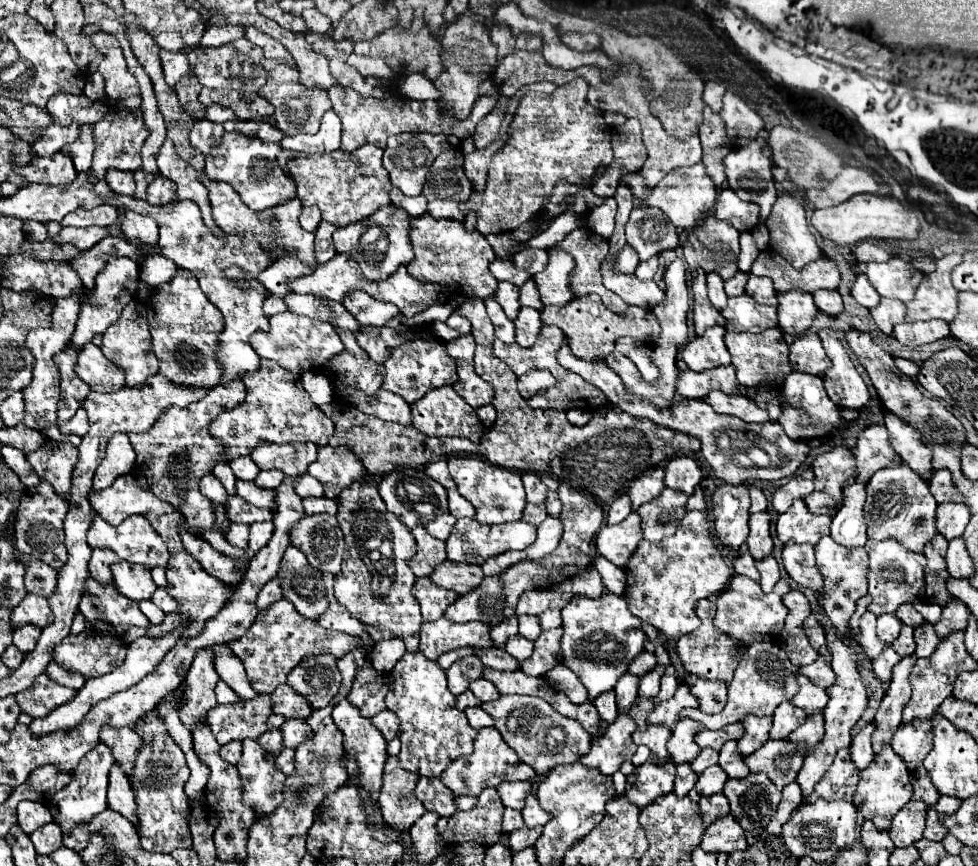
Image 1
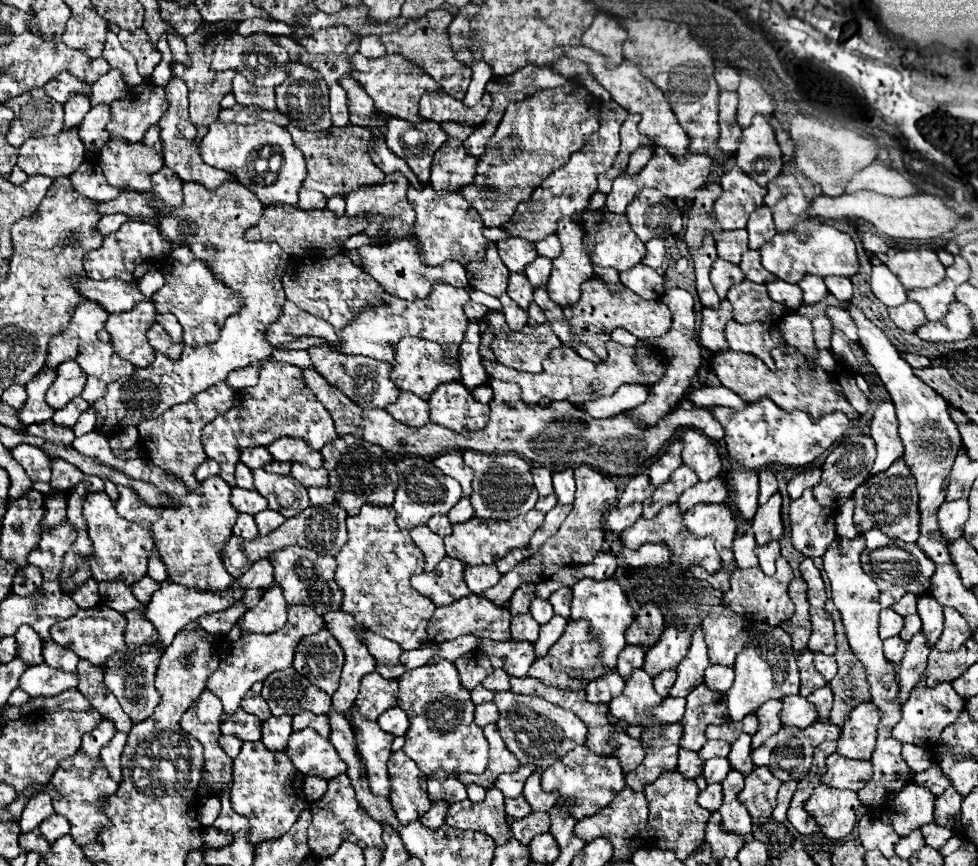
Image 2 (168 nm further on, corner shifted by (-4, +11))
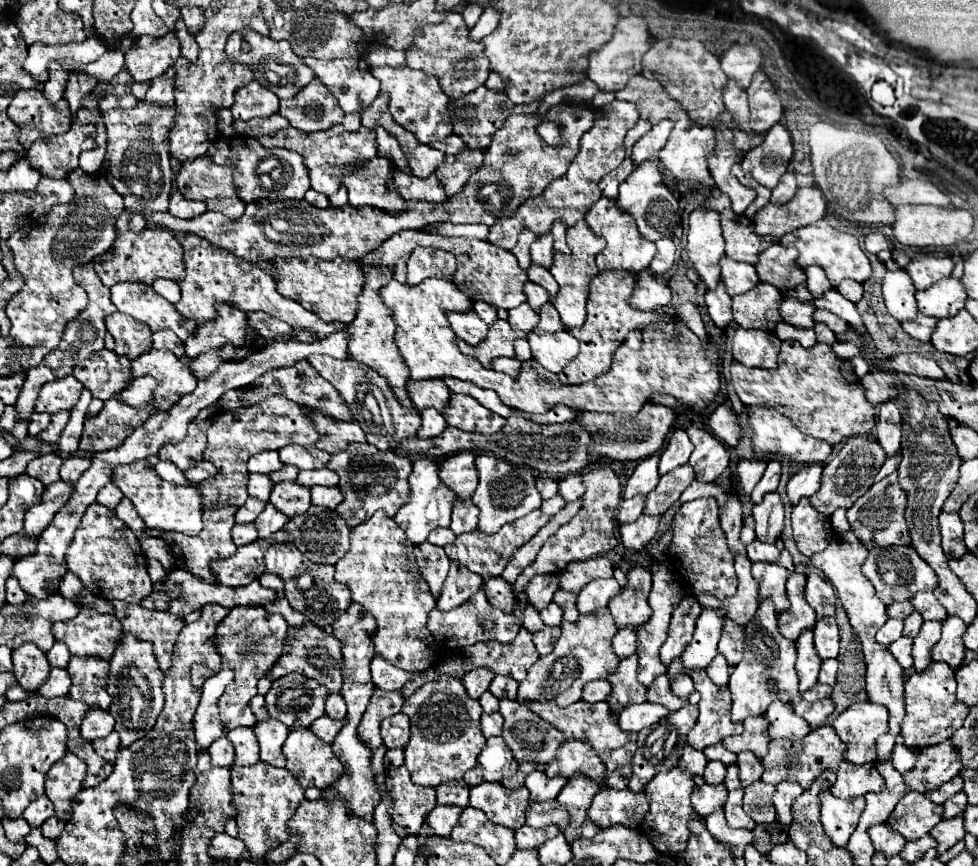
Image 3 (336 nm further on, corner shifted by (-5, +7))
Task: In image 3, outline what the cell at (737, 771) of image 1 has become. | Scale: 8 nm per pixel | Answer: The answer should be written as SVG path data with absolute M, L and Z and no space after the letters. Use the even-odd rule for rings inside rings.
M753 752L737 754L737 762L735 764L741 770L739 778L741 778L743 786L749 786L749 784L757 782L761 778L761 774L763 774L763 764L761 764L761 760Z

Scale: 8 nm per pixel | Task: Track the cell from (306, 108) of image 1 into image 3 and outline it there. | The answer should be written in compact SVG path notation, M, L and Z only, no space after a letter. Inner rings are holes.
M313 78L311 84L303 86L295 98L281 100L279 114L303 132L327 130L335 124L341 124L347 130L361 128L361 114L345 114L319 78Z

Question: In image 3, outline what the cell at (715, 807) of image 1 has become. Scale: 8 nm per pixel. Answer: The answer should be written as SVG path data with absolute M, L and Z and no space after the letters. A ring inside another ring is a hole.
M703 784L701 788L695 788L691 794L693 808L699 812L701 818L707 818L711 812L721 810L725 800L727 800L725 784L715 784L715 786Z

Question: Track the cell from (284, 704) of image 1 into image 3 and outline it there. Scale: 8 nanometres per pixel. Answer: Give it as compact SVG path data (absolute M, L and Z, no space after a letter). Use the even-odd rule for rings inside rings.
M293 672L273 680L265 694L265 708L271 718L283 722L289 730L307 728L325 714L327 696L323 684Z

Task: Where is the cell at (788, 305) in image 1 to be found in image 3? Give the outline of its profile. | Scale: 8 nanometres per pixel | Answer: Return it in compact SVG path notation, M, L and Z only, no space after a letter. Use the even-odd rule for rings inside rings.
M807 266L805 268L805 274L807 274L805 284L807 284L807 290L811 292L811 296L819 298L819 296L823 296L831 288L825 272L819 266Z

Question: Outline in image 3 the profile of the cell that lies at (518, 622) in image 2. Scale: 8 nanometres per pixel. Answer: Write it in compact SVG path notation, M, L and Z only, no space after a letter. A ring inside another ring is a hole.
M527 606L523 612L523 628L529 630L531 634L535 634L543 628L543 620L539 618L539 612L533 606Z

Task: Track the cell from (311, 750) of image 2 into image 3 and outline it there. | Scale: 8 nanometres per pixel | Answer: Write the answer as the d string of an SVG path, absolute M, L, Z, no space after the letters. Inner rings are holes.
M309 728L291 730L283 744L283 754L287 758L287 768L303 788L329 788L345 772L331 744L319 740Z

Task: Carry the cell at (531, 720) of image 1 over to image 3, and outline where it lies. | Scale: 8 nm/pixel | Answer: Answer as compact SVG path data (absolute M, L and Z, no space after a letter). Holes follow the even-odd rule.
M501 700L499 702L499 712L505 718L505 726L503 726L503 740L505 744L511 748L515 760L519 764L523 762L533 762L535 766L543 768L547 764L551 764L555 760L555 754L559 750L559 746L567 740L563 736L563 732L559 732L553 724L545 722L541 716L537 716L535 712L531 712L527 706L523 706L517 700Z

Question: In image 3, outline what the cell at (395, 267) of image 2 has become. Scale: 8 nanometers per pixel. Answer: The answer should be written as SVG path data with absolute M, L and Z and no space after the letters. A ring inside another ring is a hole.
M415 248L407 260L407 284L421 284L425 278L451 280L455 274L457 260L451 252L435 248Z

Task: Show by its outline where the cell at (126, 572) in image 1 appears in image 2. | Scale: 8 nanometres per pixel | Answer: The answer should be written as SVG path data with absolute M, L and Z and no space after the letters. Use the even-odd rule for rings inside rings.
M144 576L142 580L138 580L138 584L134 584L132 588L132 594L142 602L142 604L148 604L150 602L150 596L160 588L160 584L156 580L152 580L150 576Z

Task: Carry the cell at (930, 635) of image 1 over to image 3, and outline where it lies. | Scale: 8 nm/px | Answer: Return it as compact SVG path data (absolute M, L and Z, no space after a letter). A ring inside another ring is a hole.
M917 592L911 598L915 610L925 618L925 620L939 620L943 622L947 618L945 608L939 604L939 600L933 596L933 592Z

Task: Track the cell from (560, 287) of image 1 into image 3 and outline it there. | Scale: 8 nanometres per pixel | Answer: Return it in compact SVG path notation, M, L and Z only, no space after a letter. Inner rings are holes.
M579 220L579 224L567 228L567 244L571 248L571 254L557 254L553 256L553 266L551 266L551 274L559 284L559 292L557 298L553 302L553 306L557 308L563 324L571 326L581 326L585 322L585 302L587 302L587 284L589 280L599 272L595 266L595 254L599 254L605 248L605 242L601 238L597 238L583 220Z

